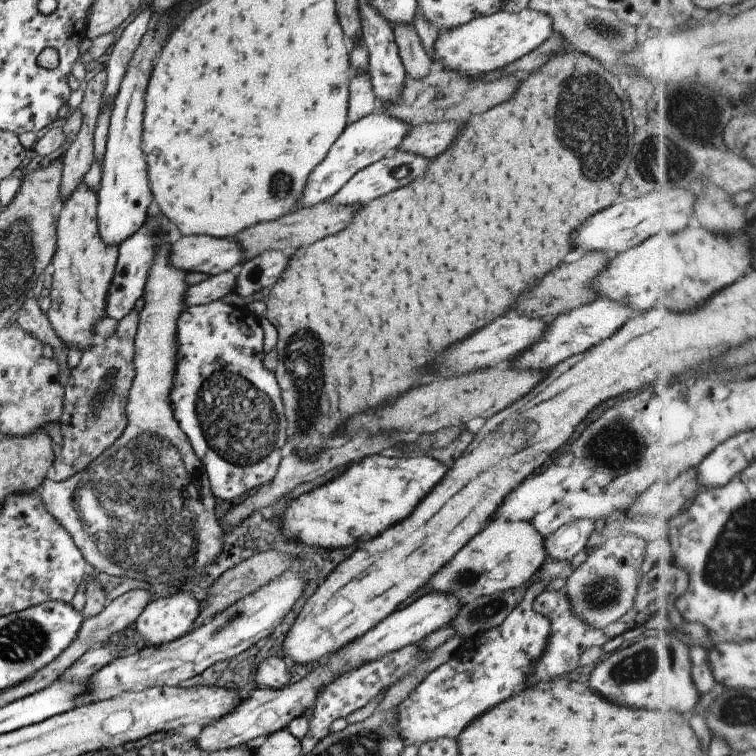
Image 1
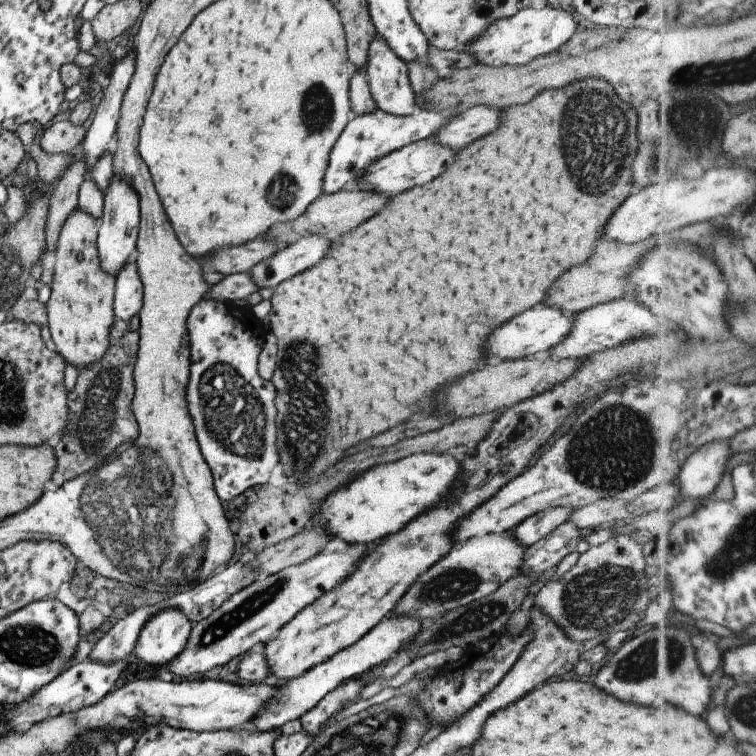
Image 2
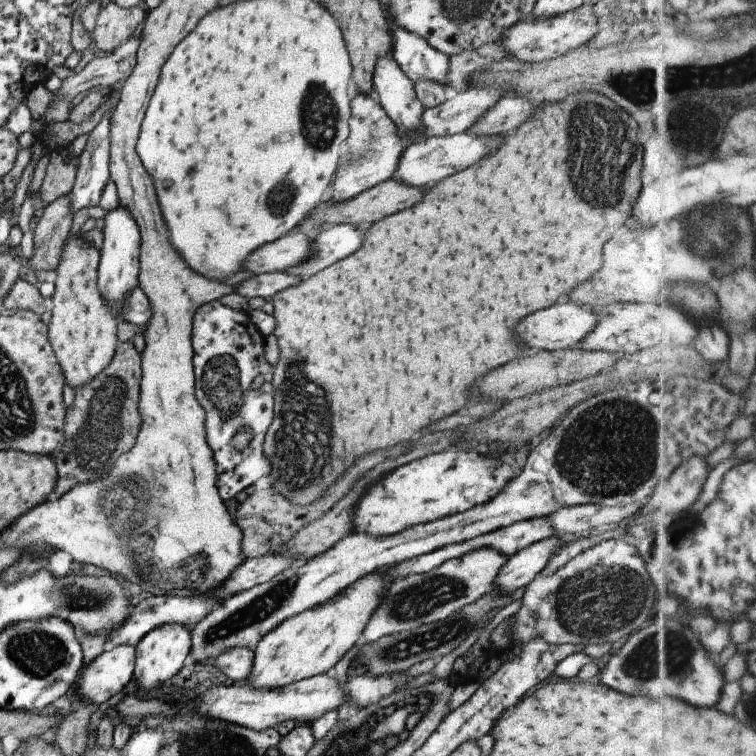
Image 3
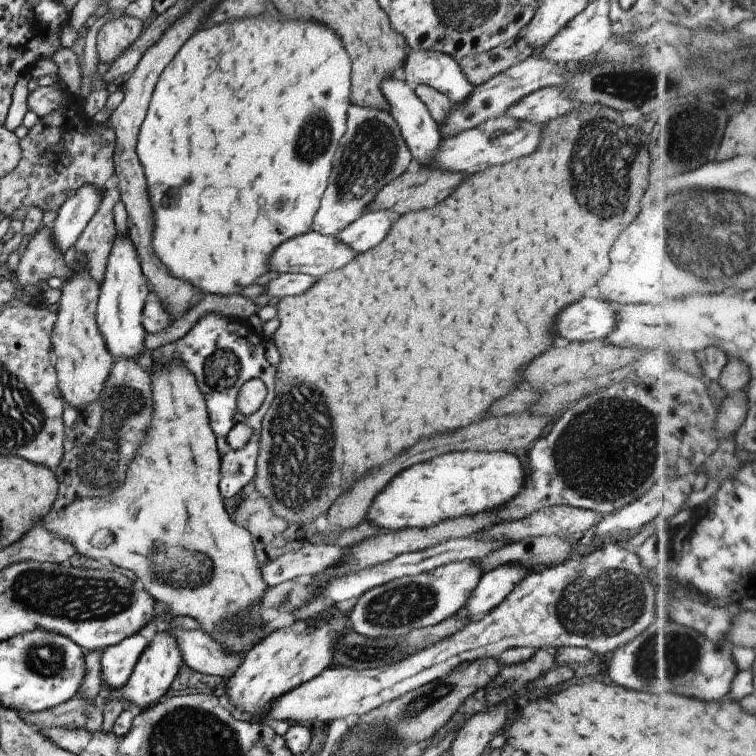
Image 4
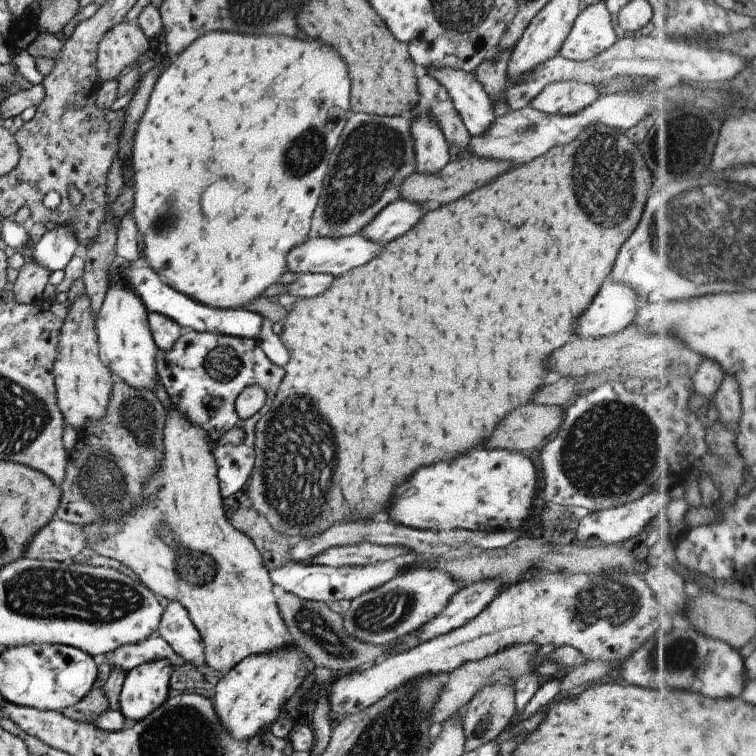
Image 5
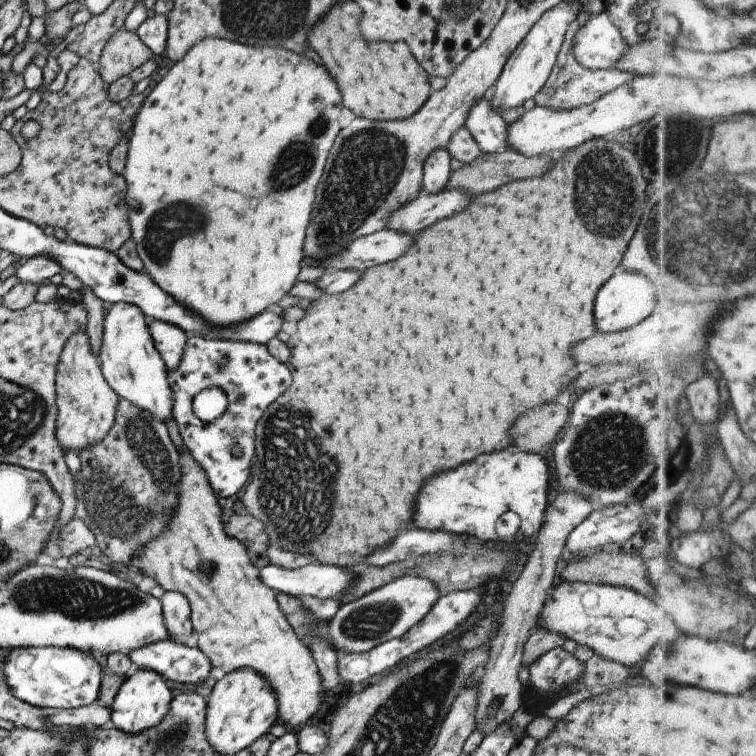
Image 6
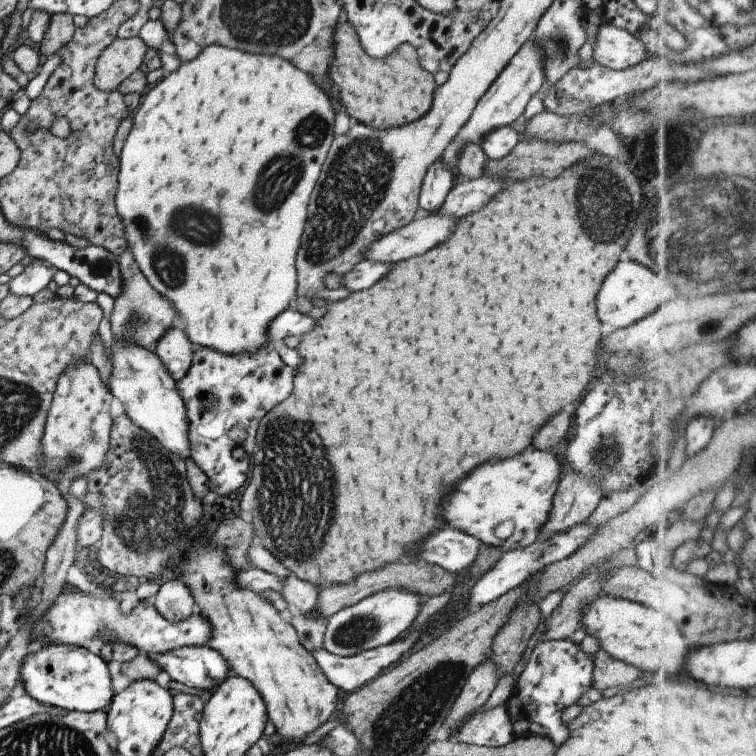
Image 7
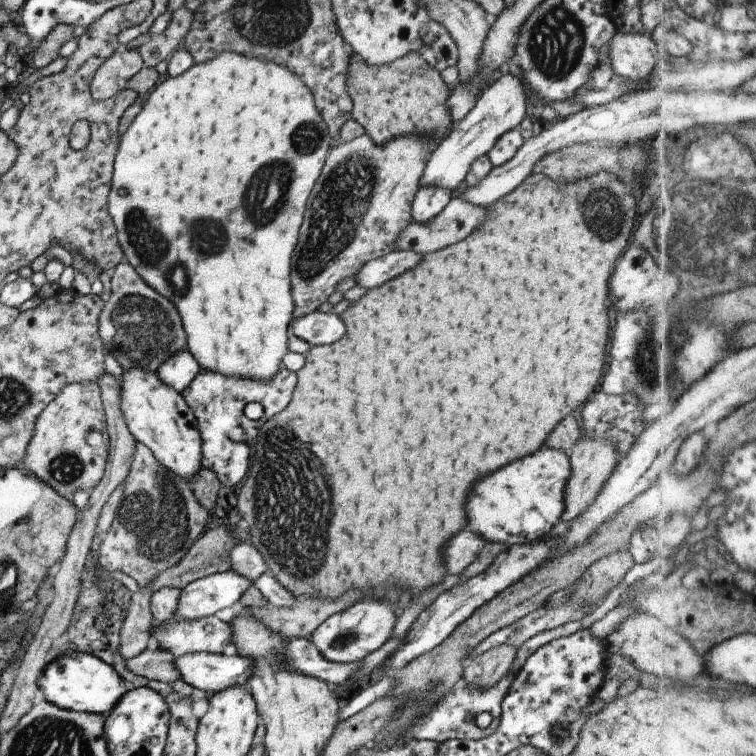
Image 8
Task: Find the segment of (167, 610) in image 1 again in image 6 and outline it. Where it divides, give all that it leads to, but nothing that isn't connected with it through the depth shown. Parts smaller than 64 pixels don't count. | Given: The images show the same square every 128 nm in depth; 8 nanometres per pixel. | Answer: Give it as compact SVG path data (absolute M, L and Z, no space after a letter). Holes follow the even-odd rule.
M140 668L132 669L112 702L111 726L126 734L139 734L148 728L154 728L170 710L172 698L170 688L158 672Z

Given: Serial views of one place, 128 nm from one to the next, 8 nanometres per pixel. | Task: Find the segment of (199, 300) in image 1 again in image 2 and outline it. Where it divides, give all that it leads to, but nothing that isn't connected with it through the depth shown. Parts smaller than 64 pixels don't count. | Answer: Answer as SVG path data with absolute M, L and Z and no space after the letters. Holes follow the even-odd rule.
M234 273L225 276L220 282L210 286L205 299L232 303L235 299L246 299L252 292L259 291L256 282L248 273Z

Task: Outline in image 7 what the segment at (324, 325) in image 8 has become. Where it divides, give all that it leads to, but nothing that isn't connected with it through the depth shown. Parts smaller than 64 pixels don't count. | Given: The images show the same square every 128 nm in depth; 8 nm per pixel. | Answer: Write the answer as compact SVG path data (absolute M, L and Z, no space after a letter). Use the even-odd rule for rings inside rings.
M288 308L276 316L274 320L270 320L270 328L266 332L268 332L268 340L274 343L286 337L302 339L306 332L310 332L314 328L316 328L316 319L307 316L306 313Z

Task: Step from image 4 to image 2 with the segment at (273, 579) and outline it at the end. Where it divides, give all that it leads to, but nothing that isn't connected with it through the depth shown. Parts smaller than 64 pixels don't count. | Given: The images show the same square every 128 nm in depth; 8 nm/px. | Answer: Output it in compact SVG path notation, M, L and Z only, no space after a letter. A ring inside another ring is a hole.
M237 562L236 564L230 564L223 571L216 572L211 575L205 582L190 588L185 593L177 593L171 598L164 600L163 602L154 605L142 605L141 607L134 609L130 614L127 614L124 619L120 619L112 630L106 632L106 636L102 640L96 642L96 646L90 652L89 659L94 662L100 662L100 664L114 664L114 662L125 662L128 655L134 652L134 647L142 632L142 626L150 620L150 616L158 614L160 610L166 610L166 608L180 608L180 612L186 614L186 618L189 618L192 624L198 621L204 620L214 609L218 608L225 600L228 600L230 596L234 596L237 592L240 592L242 588L250 586L256 579L261 578L258 572L252 570L250 563Z

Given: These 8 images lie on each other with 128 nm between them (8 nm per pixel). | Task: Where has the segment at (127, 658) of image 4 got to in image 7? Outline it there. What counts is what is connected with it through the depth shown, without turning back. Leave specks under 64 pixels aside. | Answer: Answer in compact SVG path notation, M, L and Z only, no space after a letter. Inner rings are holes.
M182 646L170 652L150 655L152 662L170 678L192 688L214 691L230 676L228 662L209 646Z

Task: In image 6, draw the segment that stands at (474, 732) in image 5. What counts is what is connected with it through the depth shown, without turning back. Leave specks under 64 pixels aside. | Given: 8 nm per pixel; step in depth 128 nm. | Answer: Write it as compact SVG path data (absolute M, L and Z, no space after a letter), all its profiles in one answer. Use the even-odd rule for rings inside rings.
M559 492L552 504L546 507L544 520L540 527L534 550L529 557L522 560L520 568L511 578L512 590L508 594L508 601L503 605L502 622L496 632L496 636L490 642L488 662L484 666L484 672L480 675L478 683L478 706L476 706L476 726L474 730L492 734L498 726L512 718L513 714L522 706L522 684L518 679L520 662L522 662L522 650L530 632L540 622L542 606L550 594L550 590L559 579L561 566L560 554L570 532L578 526L592 511L593 504L584 496L576 492Z

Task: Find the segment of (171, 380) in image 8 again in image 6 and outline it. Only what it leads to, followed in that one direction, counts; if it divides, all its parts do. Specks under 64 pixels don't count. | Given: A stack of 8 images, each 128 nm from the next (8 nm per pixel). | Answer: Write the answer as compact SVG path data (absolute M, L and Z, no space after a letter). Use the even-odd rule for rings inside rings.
M148 319L150 334L154 347L162 356L168 369L178 368L181 364L184 344L188 340L186 332L175 324L166 323L158 319Z

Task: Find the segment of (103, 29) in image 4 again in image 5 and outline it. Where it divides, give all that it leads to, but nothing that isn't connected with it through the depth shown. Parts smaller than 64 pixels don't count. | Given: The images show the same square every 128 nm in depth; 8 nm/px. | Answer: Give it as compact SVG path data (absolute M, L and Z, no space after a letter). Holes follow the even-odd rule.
M122 21L110 28L98 44L96 70L100 81L119 78L136 67L136 60L148 52L149 41L136 22Z

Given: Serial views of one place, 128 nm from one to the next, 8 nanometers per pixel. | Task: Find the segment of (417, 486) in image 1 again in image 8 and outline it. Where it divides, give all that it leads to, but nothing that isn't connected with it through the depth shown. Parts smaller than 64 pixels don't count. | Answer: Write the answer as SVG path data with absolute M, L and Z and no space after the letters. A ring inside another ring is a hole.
M540 448L536 454L500 468L482 478L466 502L468 528L488 542L524 545L546 537L562 516L565 485L570 480L570 459L564 451Z

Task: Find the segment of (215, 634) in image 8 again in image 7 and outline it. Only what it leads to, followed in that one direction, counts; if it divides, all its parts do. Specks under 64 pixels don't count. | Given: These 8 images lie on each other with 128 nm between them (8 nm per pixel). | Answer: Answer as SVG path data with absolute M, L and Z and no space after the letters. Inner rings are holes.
M64 584L64 590L54 598L54 602L32 628L30 638L50 640L51 645L65 644L82 647L93 637L102 636L110 644L130 644L140 653L147 655L170 652L182 646L206 646L212 636L210 622L195 612L182 620L170 622L156 610L151 600L140 600L138 605L127 613L121 610L121 598L112 588L101 588L96 584L95 592L84 592L76 586Z

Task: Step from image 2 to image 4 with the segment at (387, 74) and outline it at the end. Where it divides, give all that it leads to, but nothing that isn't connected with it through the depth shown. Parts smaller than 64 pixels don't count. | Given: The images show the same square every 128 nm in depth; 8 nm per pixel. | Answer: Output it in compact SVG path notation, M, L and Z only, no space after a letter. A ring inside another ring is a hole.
M393 76L386 78L380 84L380 90L388 100L387 110L401 128L402 138L404 138L404 142L413 156L414 165L423 166L426 162L430 162L432 156L436 154L443 136L440 134L438 123L432 118L426 104L416 96L415 89L410 88L404 80L398 80Z

